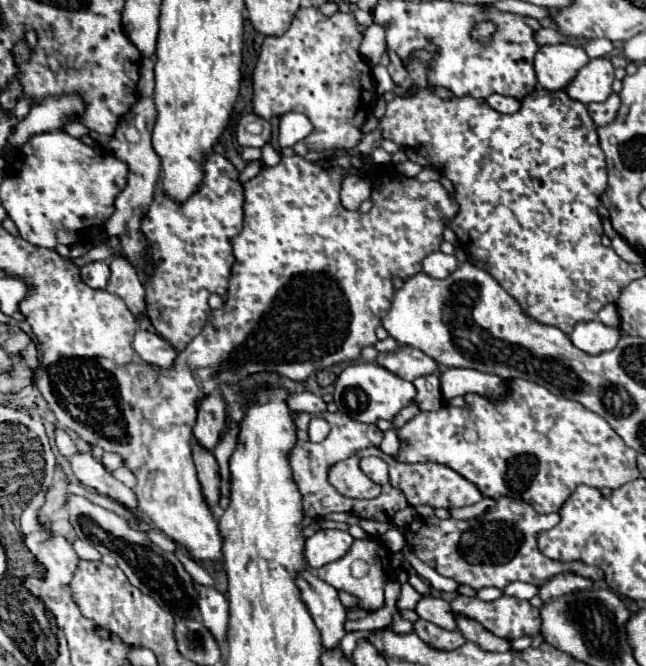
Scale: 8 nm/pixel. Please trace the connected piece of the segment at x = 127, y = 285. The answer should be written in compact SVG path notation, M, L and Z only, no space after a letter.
M115 252L111 258L111 278L107 284L107 290L121 296L127 304L127 308L137 316L145 312L145 288L139 278L139 272L121 256L121 252Z

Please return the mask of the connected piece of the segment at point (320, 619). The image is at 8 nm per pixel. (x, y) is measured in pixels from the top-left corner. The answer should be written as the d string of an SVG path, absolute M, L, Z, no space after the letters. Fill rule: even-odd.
M309 568L299 572L295 582L315 626L321 632L323 646L325 648L339 646L339 640L345 636L343 624L347 608L341 604L337 590L323 582L321 578L317 578Z

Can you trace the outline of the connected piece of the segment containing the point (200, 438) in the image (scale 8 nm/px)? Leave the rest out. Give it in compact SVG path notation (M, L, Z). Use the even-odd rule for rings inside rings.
M211 394L199 402L199 414L197 424L193 428L195 440L201 444L201 448L215 448L219 442L221 430L225 426L225 402L221 396Z

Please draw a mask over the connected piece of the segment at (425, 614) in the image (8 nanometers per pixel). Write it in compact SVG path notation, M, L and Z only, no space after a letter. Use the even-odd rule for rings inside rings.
M425 596L419 604L417 604L417 614L427 620L427 622L433 622L449 632L455 632L459 630L457 628L457 622L455 622L455 616L451 612L451 606L449 602L441 600L441 598L433 598L433 596Z

